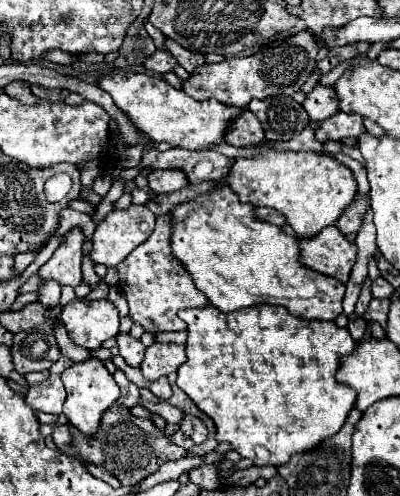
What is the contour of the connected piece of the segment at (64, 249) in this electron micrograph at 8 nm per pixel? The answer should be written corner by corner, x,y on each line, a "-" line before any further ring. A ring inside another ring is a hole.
72,228
66,234
66,240
52,254
52,258
44,266
40,266
40,270
38,270
40,284
44,284
48,280
56,280
60,286
76,288
82,282
82,272
80,272
82,242
84,242
82,230

